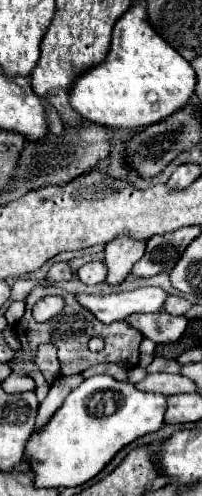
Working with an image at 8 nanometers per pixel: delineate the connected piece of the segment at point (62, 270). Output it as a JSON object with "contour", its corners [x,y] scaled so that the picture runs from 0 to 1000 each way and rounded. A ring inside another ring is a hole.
{"contour":[[[282,528],[282,532],[252,536],[252,544],[243,544],[223,565],[243,573],[262,573],[262,569],[302,569],[302,565],[351,565],[351,560],[361,560],[361,552],[351,552],[342,528]]]}

